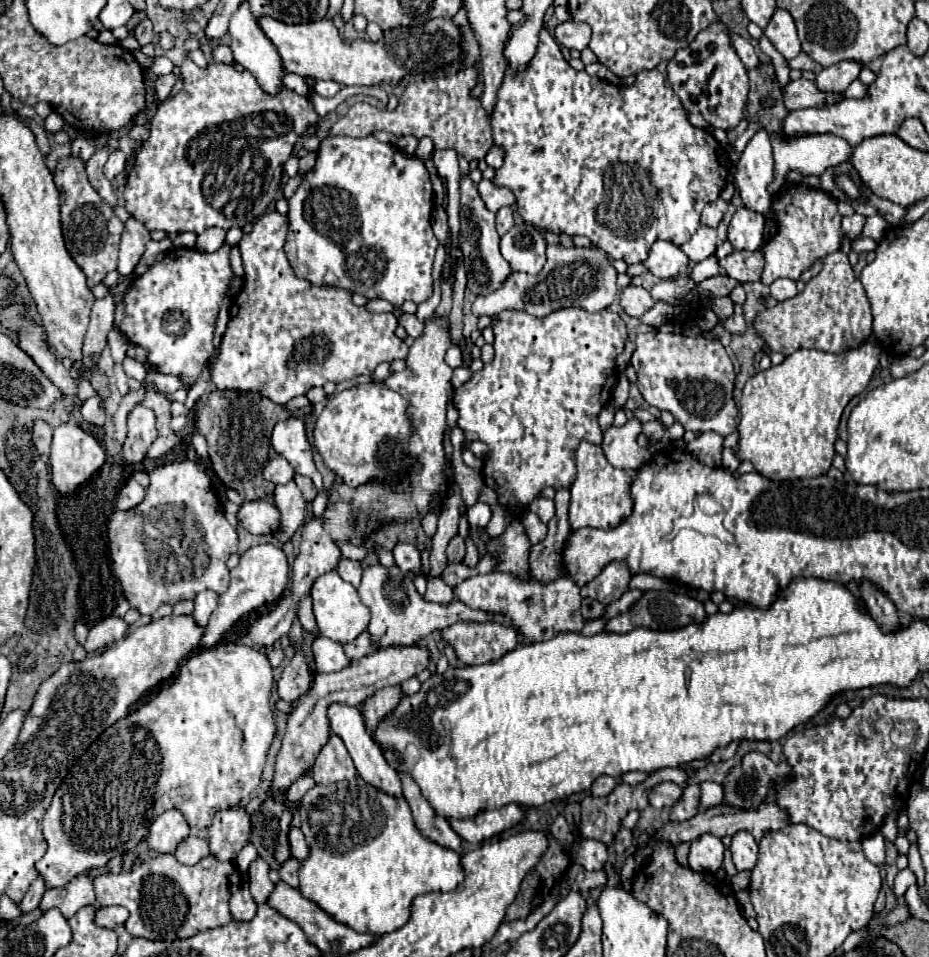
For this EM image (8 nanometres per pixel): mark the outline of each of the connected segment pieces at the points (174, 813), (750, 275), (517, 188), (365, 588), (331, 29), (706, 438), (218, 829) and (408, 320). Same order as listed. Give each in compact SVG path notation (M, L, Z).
M169 809L159 815L147 835L151 849L159 853L175 853L175 847L189 835L189 825L177 809Z
M755 249L755 251L735 251L735 253L719 259L721 269L729 277L733 277L733 279L737 279L741 283L759 281L761 271L763 271L763 263L765 263L765 257L763 257L761 249Z
M543 25L541 29L541 41L535 53L535 59L531 59L531 63L527 65L527 71L523 71L523 75L511 75L511 69L505 71L505 79L503 79L503 87L499 89L499 103L495 105L495 111L491 115L491 127L493 127L493 141L495 145L501 145L505 149L505 163L501 169L497 169L495 175L495 185L499 187L509 187L515 197L517 197L517 211L523 217L523 221L543 229L543 231L553 231L553 233L567 233L567 235L585 235L589 237L595 245L599 245L611 259L623 259L627 265L633 263L643 263L649 255L651 245L657 239L667 239L673 241L675 245L683 245L697 229L699 229L699 217L701 211L707 203L715 201L723 187L727 185L727 177L729 177L729 169L731 169L731 159L729 155L725 155L725 163L721 163L721 149L717 145L717 139L705 131L705 129L695 129L687 115L683 105L679 103L679 97L675 95L675 91L671 91L671 85L667 83L667 79L657 71L657 69L649 69L649 71L641 71L637 75L635 85L625 87L625 85L613 85L607 81L601 81L597 77L587 75L585 71L575 71L561 55L559 45L553 37L549 37L551 33L547 31L547 25Z
M383 565L367 567L365 573L363 573L361 587L359 587L359 597L371 611L371 621L367 625L367 633L371 635L373 645L377 645L379 649L387 649L391 645L417 643L423 637L427 637L431 631L445 629L445 627L455 625L459 621L477 621L477 623L495 621L499 625L513 627L509 617L503 615L503 613L489 613L489 611L481 611L481 609L471 609L471 607L467 607L465 603L459 603L459 601L453 601L449 605L427 603L417 593L411 577L405 575L403 571L399 571L397 567L393 567L393 569L387 569Z
M263 17L259 19L259 27L281 53L281 61L287 71L297 73L301 77L333 79L343 85L395 85L407 73L433 73L441 65L449 67L457 63L463 55L461 29L451 19L441 17L425 21L425 25L419 27L389 29L377 43L365 39L345 41L329 19L301 25L285 25L271 17Z
M715 431L701 433L691 445L689 453L699 459L699 463L709 467L721 467L721 451L723 451L723 437Z
M243 807L225 809L215 815L209 827L209 847L219 861L235 863L237 853L249 843L251 817Z
M403 315L401 317L401 325L407 329L407 333L411 335L411 337L421 337L423 335L423 321L419 321L415 315Z

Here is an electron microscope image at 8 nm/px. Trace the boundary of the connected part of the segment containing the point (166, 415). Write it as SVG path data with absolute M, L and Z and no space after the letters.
M147 387L147 389L145 389L145 399L143 399L141 403L143 403L145 407L149 407L149 409L155 411L155 415L157 415L157 431L159 431L159 435L169 435L169 433L171 433L171 427L169 427L169 421L171 421L169 399Z

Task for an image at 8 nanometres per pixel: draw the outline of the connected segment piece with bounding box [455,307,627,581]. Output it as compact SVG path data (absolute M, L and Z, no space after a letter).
M569 307L569 309L553 311L551 315L547 315L547 317L543 317L543 319L537 319L537 317L533 317L533 315L527 315L525 311L503 311L503 313L499 313L495 319L497 319L495 325L493 325L493 333L495 333L495 343L493 343L493 347L495 347L495 359L493 359L489 365L485 365L479 373L473 373L473 377L471 377L465 385L461 385L459 389L455 389L455 407L459 409L459 421L457 421L457 425L465 431L465 437L467 437L469 443L475 441L475 439L487 443L487 447L489 447L489 457L485 459L485 467L483 467L485 485L489 485L493 491L497 491L497 495L499 495L497 499L499 499L499 503L507 509L507 515L509 515L509 517L515 515L515 517L507 523L505 531L503 531L499 537L493 537L493 539L489 539L489 541L485 543L487 553L495 559L495 567L493 567L493 569L495 569L495 571L501 571L501 573L511 573L511 575L519 577L521 581L527 581L527 579L529 579L529 551L531 551L531 541L529 541L529 537L527 537L527 533L525 533L525 529L523 529L523 523L519 521L519 513L523 513L523 509L527 509L527 505L529 505L545 487L555 487L555 489L571 487L571 483L575 481L575 473L577 473L577 471L575 471L575 449L577 449L579 441L587 439L587 441L591 441L591 443L601 443L603 431L599 429L597 415L599 415L599 411L603 409L603 405L611 399L611 391L613 391L615 381L617 381L617 377L615 377L615 373L613 373L613 371L615 371L615 357L621 355L623 349L625 349L627 329L625 329L625 323L621 321L621 317L619 317L617 313L613 313L613 311L609 311L609 309L603 309L603 311L599 311L599 313L587 313L587 311L583 311L583 309Z

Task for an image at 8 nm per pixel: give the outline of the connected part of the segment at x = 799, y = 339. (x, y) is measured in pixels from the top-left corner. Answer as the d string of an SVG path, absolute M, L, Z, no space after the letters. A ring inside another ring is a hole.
M843 251L829 253L819 275L793 299L781 301L775 307L765 307L757 313L755 331L765 339L771 353L779 351L785 357L797 349L819 349L827 353L843 353L857 349L871 335L871 309L863 285L853 275L849 259Z

